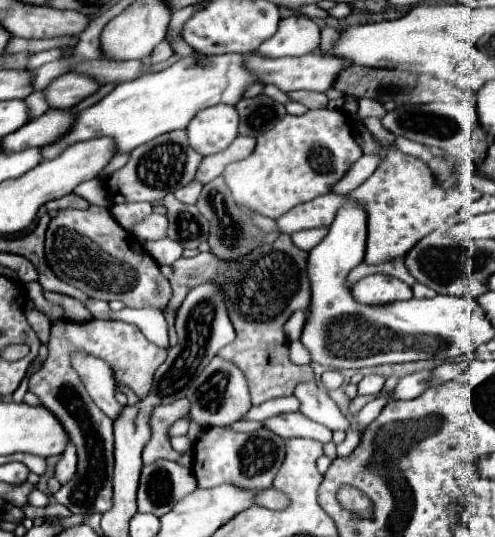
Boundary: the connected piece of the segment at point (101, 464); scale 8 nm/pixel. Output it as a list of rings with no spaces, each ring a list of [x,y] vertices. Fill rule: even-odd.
[[[58,320],[52,324],[50,342],[48,342],[48,360],[44,366],[32,374],[30,390],[40,398],[40,402],[50,408],[58,420],[64,424],[72,444],[78,448],[78,472],[76,480],[64,484],[54,498],[64,504],[72,514],[92,514],[106,512],[112,506],[112,468],[114,468],[114,434],[108,416],[92,402],[80,376],[72,368],[72,354],[84,352],[96,358],[102,358],[112,366],[114,380],[118,384],[128,384],[136,396],[144,398],[150,392],[154,372],[166,360],[166,350],[156,348],[148,342],[140,328],[126,322],[110,320],[88,320],[88,322],[70,322]]]

